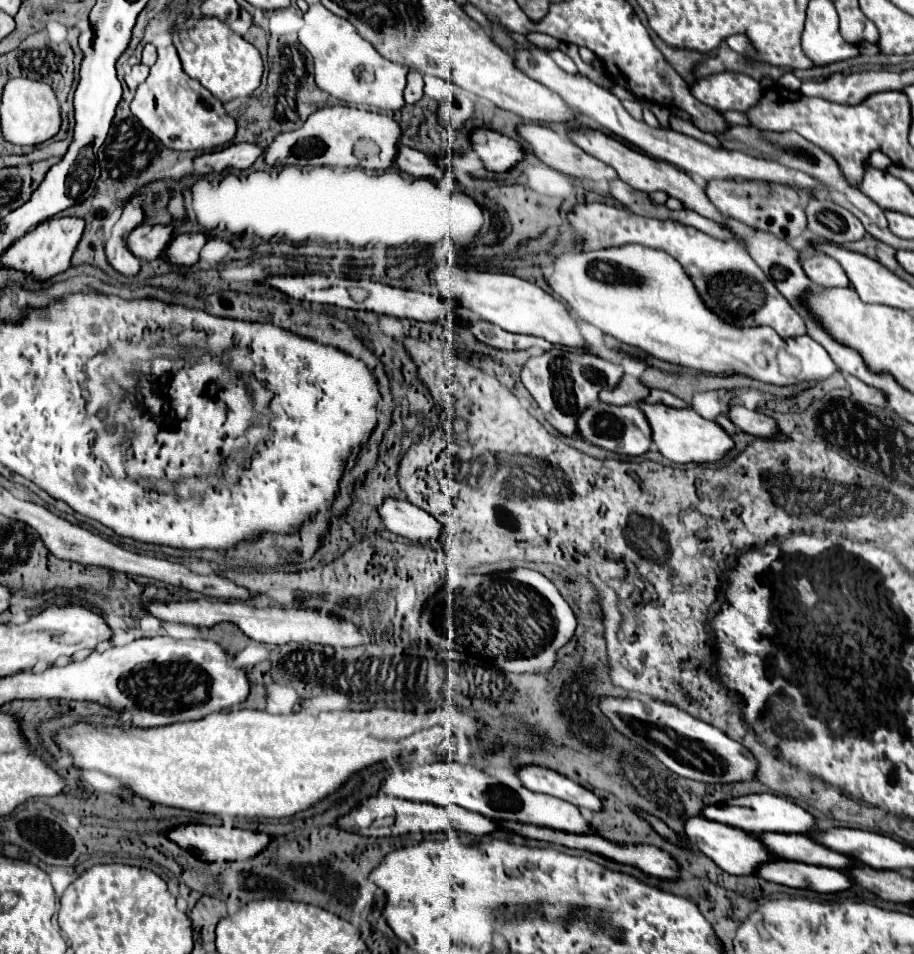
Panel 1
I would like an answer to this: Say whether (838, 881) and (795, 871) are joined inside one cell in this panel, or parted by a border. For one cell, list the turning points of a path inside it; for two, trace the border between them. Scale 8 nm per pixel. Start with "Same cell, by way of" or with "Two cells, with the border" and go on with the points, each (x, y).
Same cell, by way of (816, 876)

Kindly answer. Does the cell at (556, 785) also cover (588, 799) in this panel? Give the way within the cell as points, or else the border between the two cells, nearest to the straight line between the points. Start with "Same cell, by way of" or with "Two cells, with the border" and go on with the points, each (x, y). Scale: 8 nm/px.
Same cell, by way of (576, 793)

